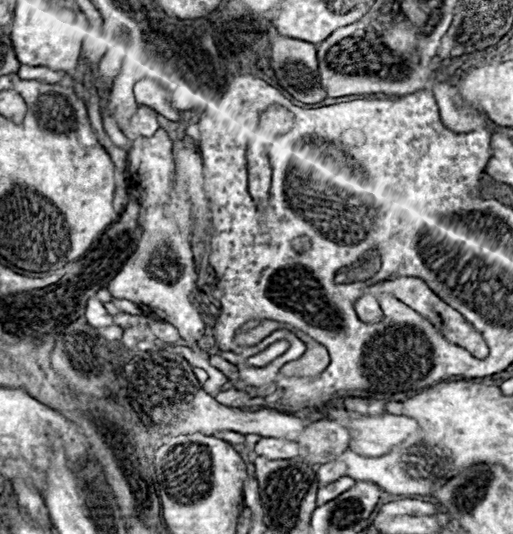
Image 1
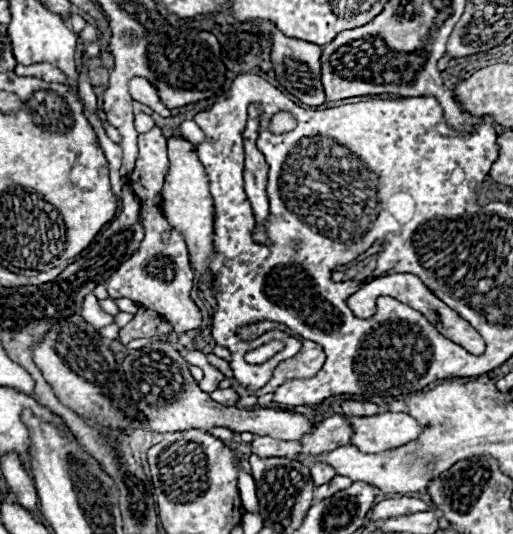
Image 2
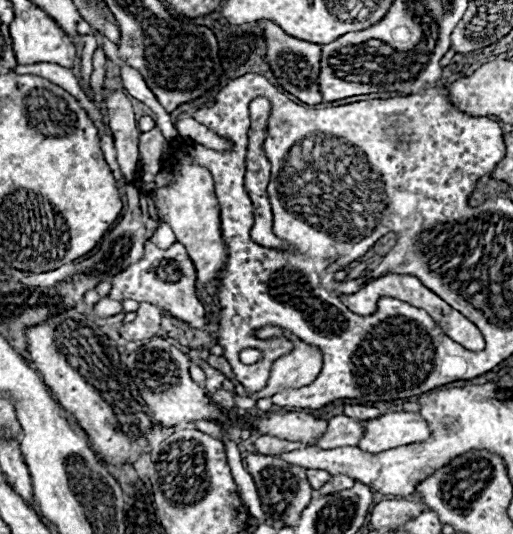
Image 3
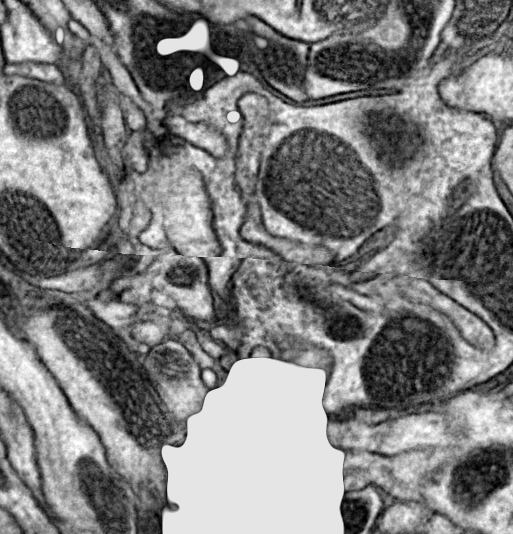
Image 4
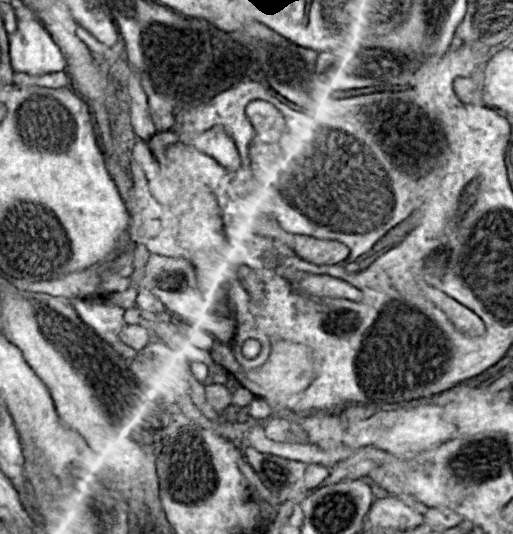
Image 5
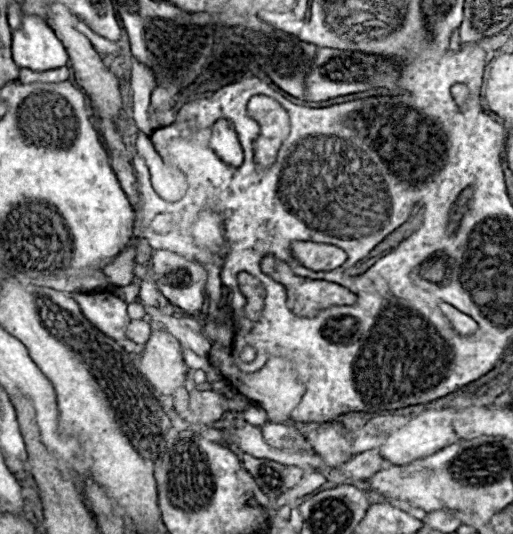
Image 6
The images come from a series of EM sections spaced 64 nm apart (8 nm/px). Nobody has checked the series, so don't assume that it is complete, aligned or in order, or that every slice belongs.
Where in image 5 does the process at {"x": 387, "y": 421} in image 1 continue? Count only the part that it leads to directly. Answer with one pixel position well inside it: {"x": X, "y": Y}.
{"x": 422, "y": 429}

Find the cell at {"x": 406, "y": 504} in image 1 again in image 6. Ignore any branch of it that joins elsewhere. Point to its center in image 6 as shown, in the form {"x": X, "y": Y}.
{"x": 382, "y": 522}

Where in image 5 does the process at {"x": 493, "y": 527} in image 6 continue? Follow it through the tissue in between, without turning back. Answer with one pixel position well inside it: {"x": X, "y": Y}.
{"x": 512, "y": 515}

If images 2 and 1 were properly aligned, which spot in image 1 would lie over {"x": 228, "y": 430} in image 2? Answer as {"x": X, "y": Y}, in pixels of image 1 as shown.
{"x": 232, "y": 432}

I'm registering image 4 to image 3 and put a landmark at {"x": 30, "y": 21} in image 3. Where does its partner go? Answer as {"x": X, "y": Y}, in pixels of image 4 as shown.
{"x": 19, "y": 19}

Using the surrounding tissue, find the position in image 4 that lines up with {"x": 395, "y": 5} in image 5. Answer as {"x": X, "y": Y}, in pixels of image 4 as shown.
{"x": 381, "y": 8}

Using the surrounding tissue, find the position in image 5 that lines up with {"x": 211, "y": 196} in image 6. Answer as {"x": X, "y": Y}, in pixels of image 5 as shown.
{"x": 208, "y": 201}

